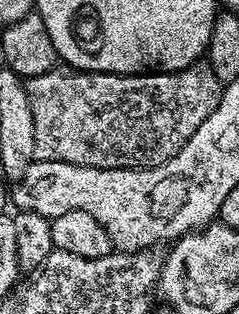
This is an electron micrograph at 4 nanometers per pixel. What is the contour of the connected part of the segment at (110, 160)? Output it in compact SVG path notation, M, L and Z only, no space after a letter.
M208 62L189 64L186 68L180 68L177 72L154 71L152 74L122 74L120 72L82 72L68 66L58 66L47 74L30 76L25 80L27 99L31 102L31 115L35 118L35 154L39 160L54 160L55 162L67 162L75 166L87 166L88 168L154 168L163 162L170 160L207 122L207 118L219 106L221 101L221 89L223 82L215 78L215 70L211 70Z

